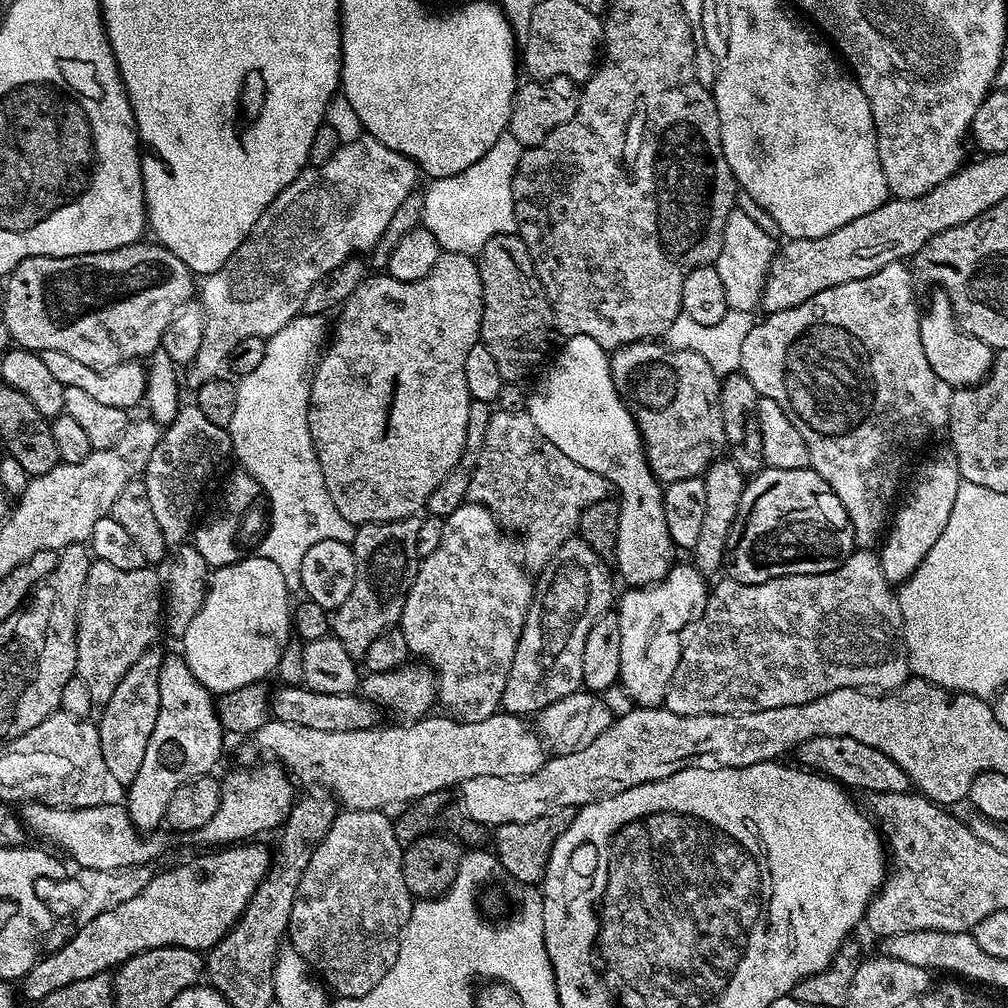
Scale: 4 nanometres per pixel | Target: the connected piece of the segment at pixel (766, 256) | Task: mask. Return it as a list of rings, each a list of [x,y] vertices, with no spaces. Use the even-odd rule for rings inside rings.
[[[734,210],[726,222],[722,250],[714,267],[726,289],[729,309],[733,312],[752,312],[761,303],[764,282],[768,277],[772,259],[777,254],[778,244],[772,241],[771,234],[754,217],[740,211]]]

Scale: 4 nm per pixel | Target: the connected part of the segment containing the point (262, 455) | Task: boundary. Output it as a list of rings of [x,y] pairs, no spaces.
[[[301,314],[286,322],[286,326],[278,330],[278,334],[265,339],[266,354],[262,357],[262,363],[250,374],[239,377],[236,384],[238,407],[235,408],[234,418],[230,418],[227,427],[228,435],[232,437],[232,452],[241,462],[239,465],[260,483],[261,493],[266,498],[268,495],[268,504],[272,507],[272,525],[260,540],[259,555],[274,562],[274,566],[282,570],[282,578],[286,578],[286,586],[292,594],[301,591],[300,571],[306,550],[310,550],[314,542],[327,540],[351,544],[352,539],[356,537],[357,529],[357,525],[346,522],[346,518],[338,514],[334,502],[330,502],[330,494],[322,478],[322,470],[318,466],[308,425],[308,399],[312,385],[310,373],[313,371],[318,349],[321,347],[320,342],[323,338],[325,341],[326,338],[324,322],[326,322],[324,316]]]

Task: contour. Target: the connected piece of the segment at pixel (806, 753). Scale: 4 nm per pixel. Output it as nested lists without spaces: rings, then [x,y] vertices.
[[[822,734],[818,738],[806,738],[794,749],[795,763],[805,769],[819,772],[850,790],[861,788],[865,794],[873,792],[906,792],[913,787],[912,780],[894,762],[894,758],[886,758],[882,750],[874,750],[874,746],[866,746],[866,742],[858,742],[858,738],[846,738],[842,734]]]

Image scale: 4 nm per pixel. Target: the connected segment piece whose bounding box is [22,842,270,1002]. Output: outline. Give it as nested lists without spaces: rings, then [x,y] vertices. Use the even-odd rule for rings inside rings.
[[[240,842],[235,846],[224,846],[219,850],[208,850],[205,856],[196,856],[177,868],[166,872],[158,872],[142,890],[142,894],[122,902],[122,906],[114,906],[114,910],[106,910],[98,914],[90,922],[86,922],[56,952],[41,955],[36,965],[22,977],[24,996],[29,1002],[46,998],[46,994],[54,994],[62,986],[70,986],[70,982],[82,982],[82,978],[94,978],[94,974],[102,974],[126,963],[131,956],[155,948],[185,948],[201,954],[207,953],[238,922],[240,915],[246,910],[252,895],[263,882],[270,865],[270,848],[260,842]]]

